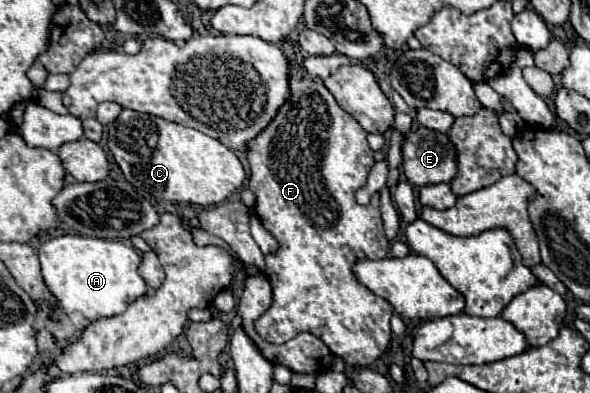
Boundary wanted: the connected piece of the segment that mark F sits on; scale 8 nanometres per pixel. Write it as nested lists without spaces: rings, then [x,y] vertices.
[[[291,74],[289,76],[289,98],[287,102],[277,110],[277,114],[273,116],[273,120],[267,124],[267,128],[263,132],[259,132],[249,144],[247,144],[247,162],[249,162],[249,170],[251,170],[251,176],[249,176],[249,190],[255,194],[255,214],[257,218],[261,220],[261,224],[265,226],[265,230],[269,230],[275,240],[279,242],[279,248],[275,254],[267,254],[265,256],[265,276],[273,288],[273,304],[271,308],[255,322],[255,330],[259,332],[261,338],[265,338],[267,342],[271,344],[283,344],[291,338],[295,338],[297,334],[301,332],[311,332],[315,334],[317,338],[321,338],[327,348],[335,354],[335,356],[341,356],[345,360],[345,364],[349,366],[371,366],[379,356],[381,352],[387,348],[389,340],[391,340],[391,328],[389,328],[389,318],[393,316],[393,306],[373,294],[369,288],[365,288],[353,274],[353,264],[355,260],[381,260],[381,258],[387,258],[389,254],[389,240],[385,238],[383,234],[383,222],[381,222],[381,212],[379,212],[379,194],[373,194],[371,196],[371,202],[367,206],[361,206],[357,204],[355,200],[355,192],[359,188],[365,186],[367,182],[367,174],[369,170],[373,168],[375,164],[375,158],[373,158],[373,152],[367,144],[367,132],[361,128],[361,124],[349,114],[345,112],[337,100],[333,98],[333,94],[325,88],[325,84],[319,80],[319,78],[303,78],[303,76],[295,76]]]

